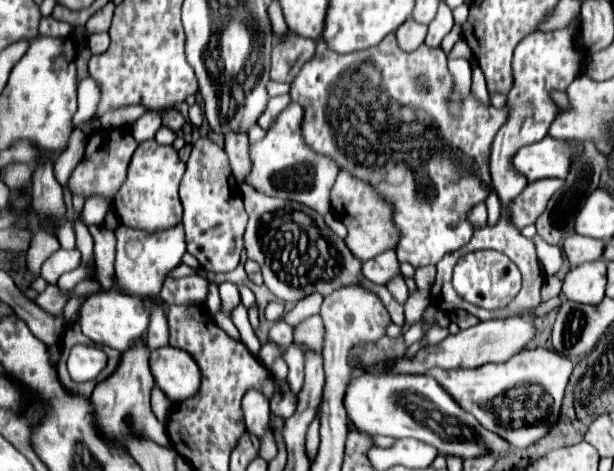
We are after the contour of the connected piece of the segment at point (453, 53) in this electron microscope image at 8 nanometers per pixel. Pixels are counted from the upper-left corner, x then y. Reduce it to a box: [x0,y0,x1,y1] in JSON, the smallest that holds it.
[448,40,472,60]

